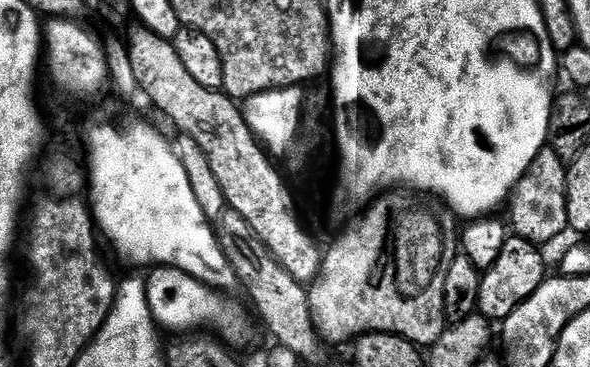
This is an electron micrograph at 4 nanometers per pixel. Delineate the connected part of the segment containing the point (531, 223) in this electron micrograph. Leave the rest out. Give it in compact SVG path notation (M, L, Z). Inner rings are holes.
M554 147L542 148L537 158L529 166L529 170L515 187L509 197L511 204L511 220L509 224L516 233L536 232L539 236L559 236L571 223L571 215L567 209L567 173L568 165L553 150Z

